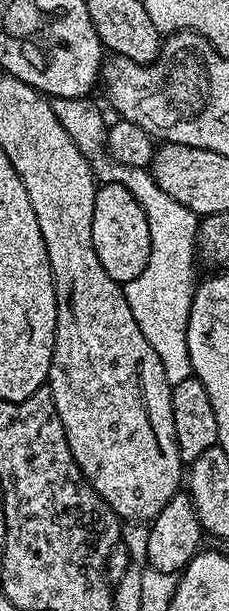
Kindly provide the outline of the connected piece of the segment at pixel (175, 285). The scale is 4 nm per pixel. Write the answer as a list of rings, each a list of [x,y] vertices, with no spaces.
[[[55,98],[52,109],[62,122],[62,130],[74,138],[78,150],[88,159],[92,166],[92,175],[100,184],[121,184],[138,198],[142,210],[146,214],[146,222],[150,226],[150,258],[146,262],[146,270],[138,274],[130,282],[122,285],[126,306],[130,306],[130,314],[134,314],[134,322],[138,322],[138,330],[150,342],[154,354],[158,354],[158,362],[162,362],[162,370],[166,370],[169,384],[186,382],[193,376],[190,366],[190,346],[186,346],[186,330],[190,322],[190,306],[192,295],[196,292],[198,275],[196,268],[196,229],[198,217],[186,210],[182,202],[170,198],[158,182],[154,182],[148,168],[131,168],[118,164],[108,155],[108,128],[104,124],[104,116],[92,98]]]

